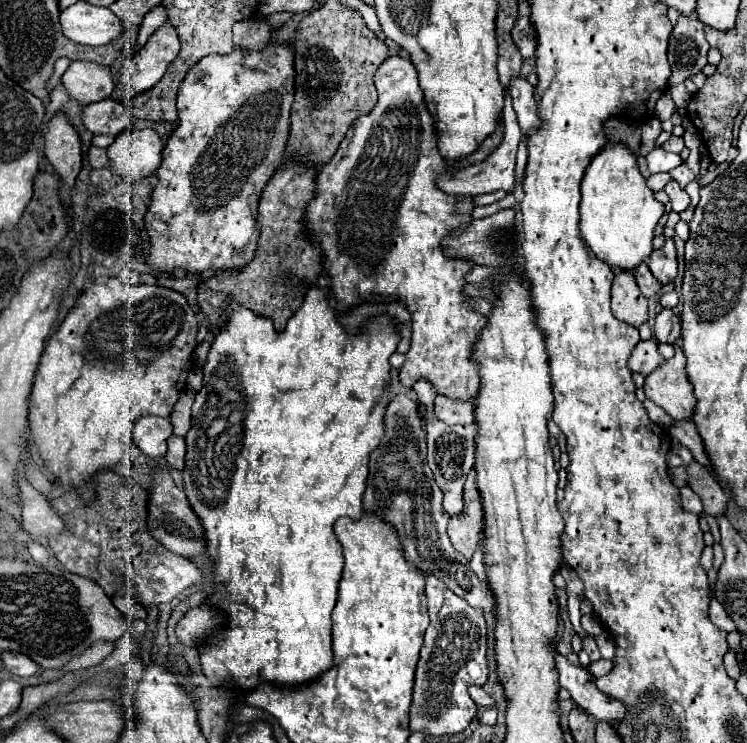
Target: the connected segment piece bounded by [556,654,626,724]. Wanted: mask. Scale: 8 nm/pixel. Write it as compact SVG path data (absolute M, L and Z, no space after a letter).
M556 656L556 668L560 674L560 686L572 694L572 700L590 716L600 722L616 724L626 718L626 706L620 700L614 700L602 694L596 688L596 680L584 668L572 666L564 656Z

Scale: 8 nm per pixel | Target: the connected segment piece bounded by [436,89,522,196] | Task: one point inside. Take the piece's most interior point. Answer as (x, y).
(496, 172)

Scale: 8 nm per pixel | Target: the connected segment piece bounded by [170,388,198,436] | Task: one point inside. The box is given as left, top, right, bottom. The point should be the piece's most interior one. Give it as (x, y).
(180, 417)

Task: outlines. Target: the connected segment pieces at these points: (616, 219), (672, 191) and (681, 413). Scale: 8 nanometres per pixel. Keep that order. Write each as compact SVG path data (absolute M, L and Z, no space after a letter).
M608 144L590 162L582 180L580 236L596 258L604 260L614 272L632 272L654 252L652 240L664 206L652 196L646 180L638 172L636 154L624 144Z
M674 180L664 186L664 192L668 194L668 200L670 200L674 212L682 212L688 208L688 194Z
M674 346L674 358L666 360L650 376L646 376L644 392L646 396L664 408L674 420L692 418L696 408L696 398L692 384L686 376L686 358L680 346Z

